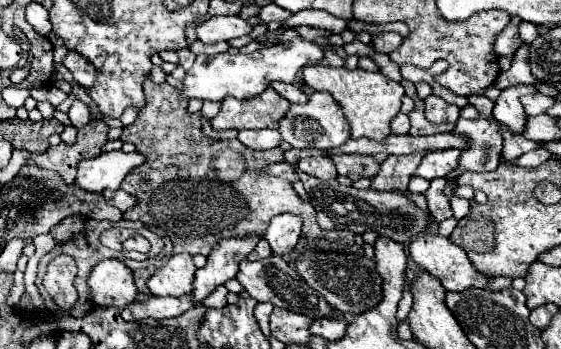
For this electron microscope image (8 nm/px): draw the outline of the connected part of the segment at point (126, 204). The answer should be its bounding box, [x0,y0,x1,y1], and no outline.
[104,189,136,213]

